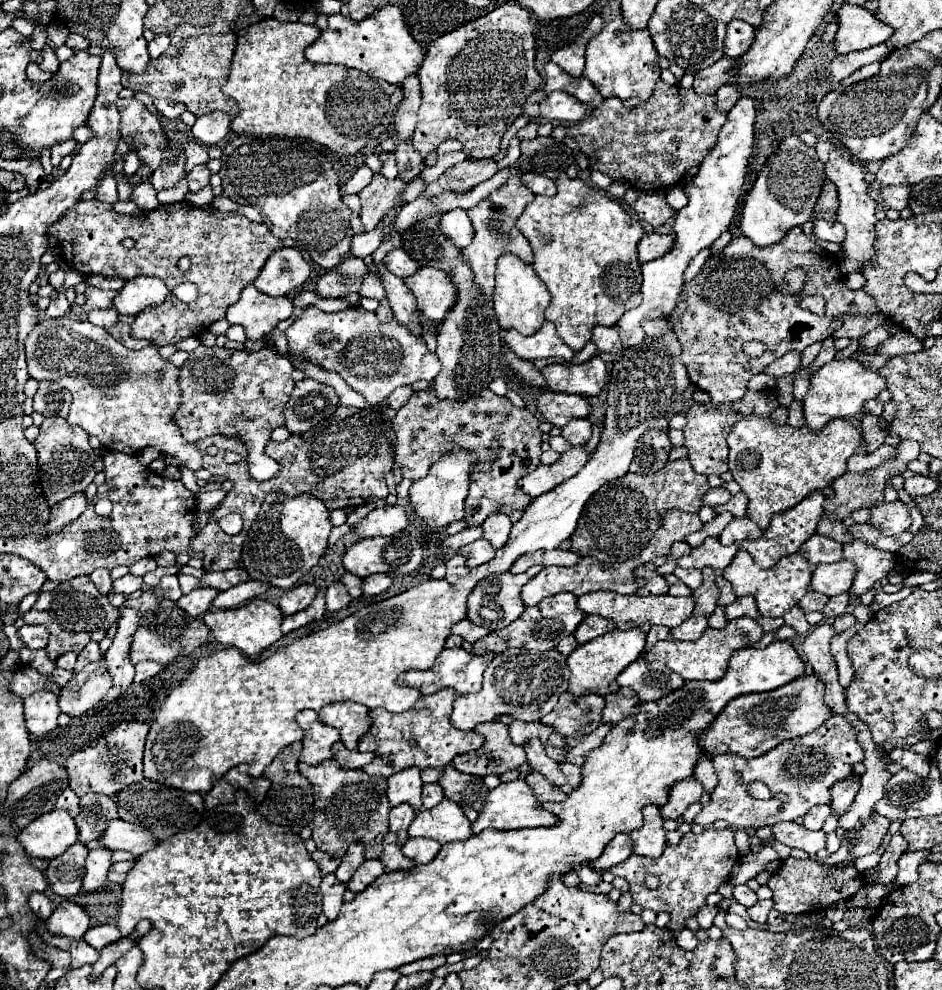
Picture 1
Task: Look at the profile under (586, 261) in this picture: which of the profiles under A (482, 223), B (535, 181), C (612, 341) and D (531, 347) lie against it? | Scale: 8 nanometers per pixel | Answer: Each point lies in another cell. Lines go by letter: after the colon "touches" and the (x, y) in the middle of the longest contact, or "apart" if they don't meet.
A: touches (523, 234)
B: touches (550, 196)
C: touches (600, 325)
D: touches (560, 336)

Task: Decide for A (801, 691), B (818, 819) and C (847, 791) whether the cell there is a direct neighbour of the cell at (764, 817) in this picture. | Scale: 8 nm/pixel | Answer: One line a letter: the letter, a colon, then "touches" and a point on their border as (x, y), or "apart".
A: touches (774, 746)
B: touches (814, 806)
C: touches (835, 782)

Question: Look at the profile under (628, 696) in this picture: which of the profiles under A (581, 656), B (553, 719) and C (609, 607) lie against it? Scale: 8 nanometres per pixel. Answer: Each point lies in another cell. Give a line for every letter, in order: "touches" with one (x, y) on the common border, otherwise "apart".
A: touches (612, 692)
B: touches (603, 709)
C: apart

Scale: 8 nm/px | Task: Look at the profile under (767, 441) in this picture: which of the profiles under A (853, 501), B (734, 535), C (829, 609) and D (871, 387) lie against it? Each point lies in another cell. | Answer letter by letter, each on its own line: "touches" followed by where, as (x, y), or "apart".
A: touches (838, 477)
B: touches (754, 522)
C: apart
D: touches (825, 425)

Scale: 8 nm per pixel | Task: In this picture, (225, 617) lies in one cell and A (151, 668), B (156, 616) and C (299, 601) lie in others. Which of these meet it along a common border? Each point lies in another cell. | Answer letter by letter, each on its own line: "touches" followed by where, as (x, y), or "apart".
A: apart
B: touches (207, 626)
C: touches (281, 610)

